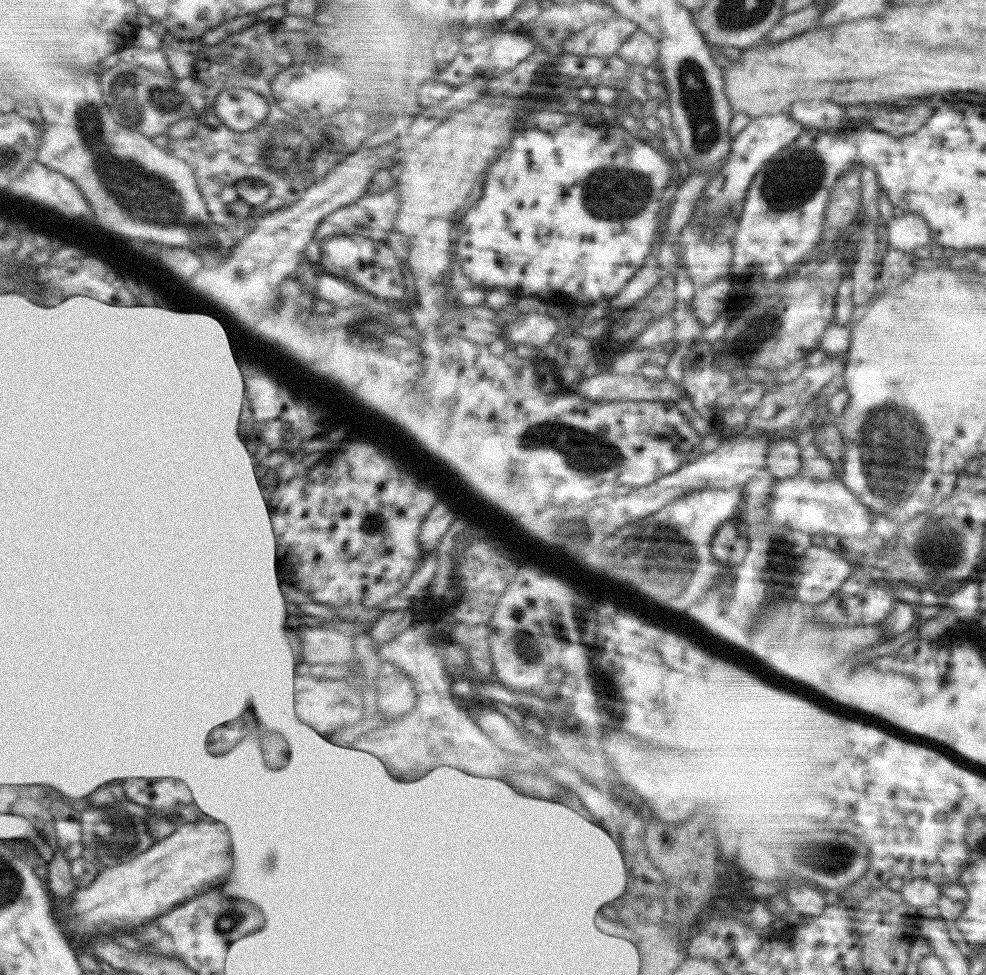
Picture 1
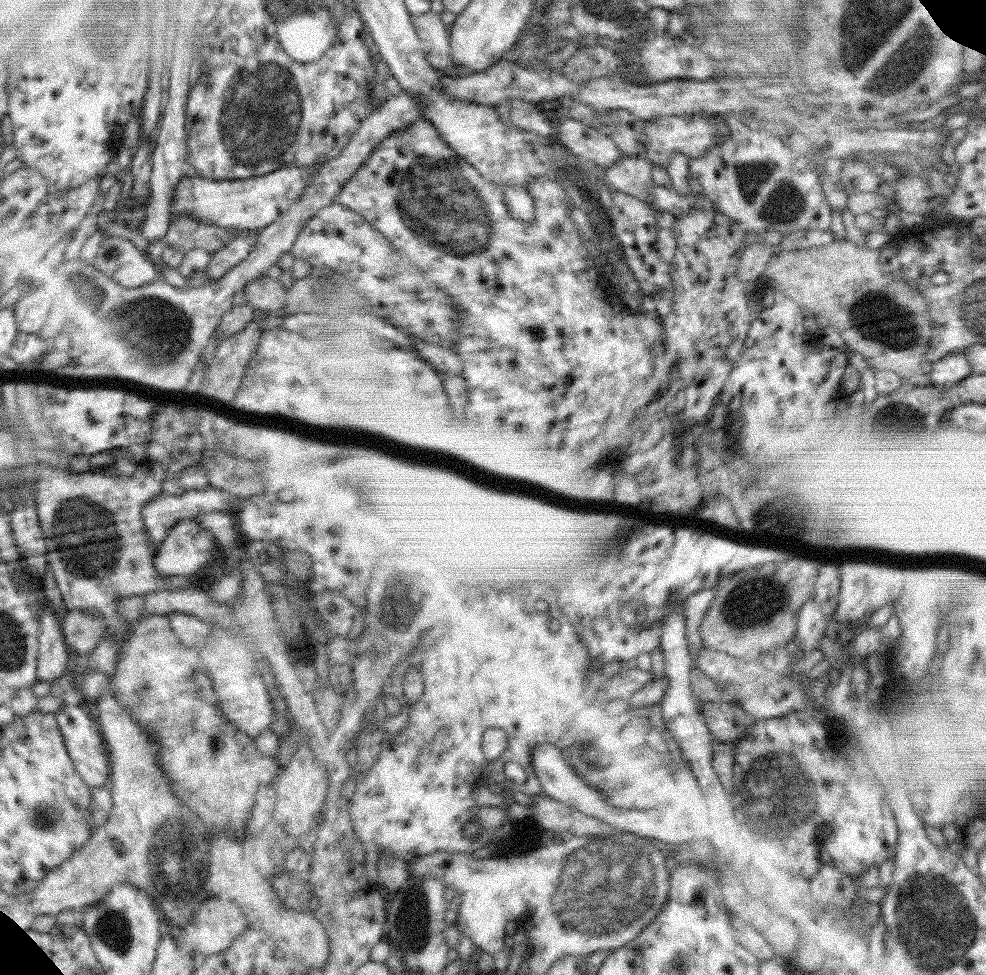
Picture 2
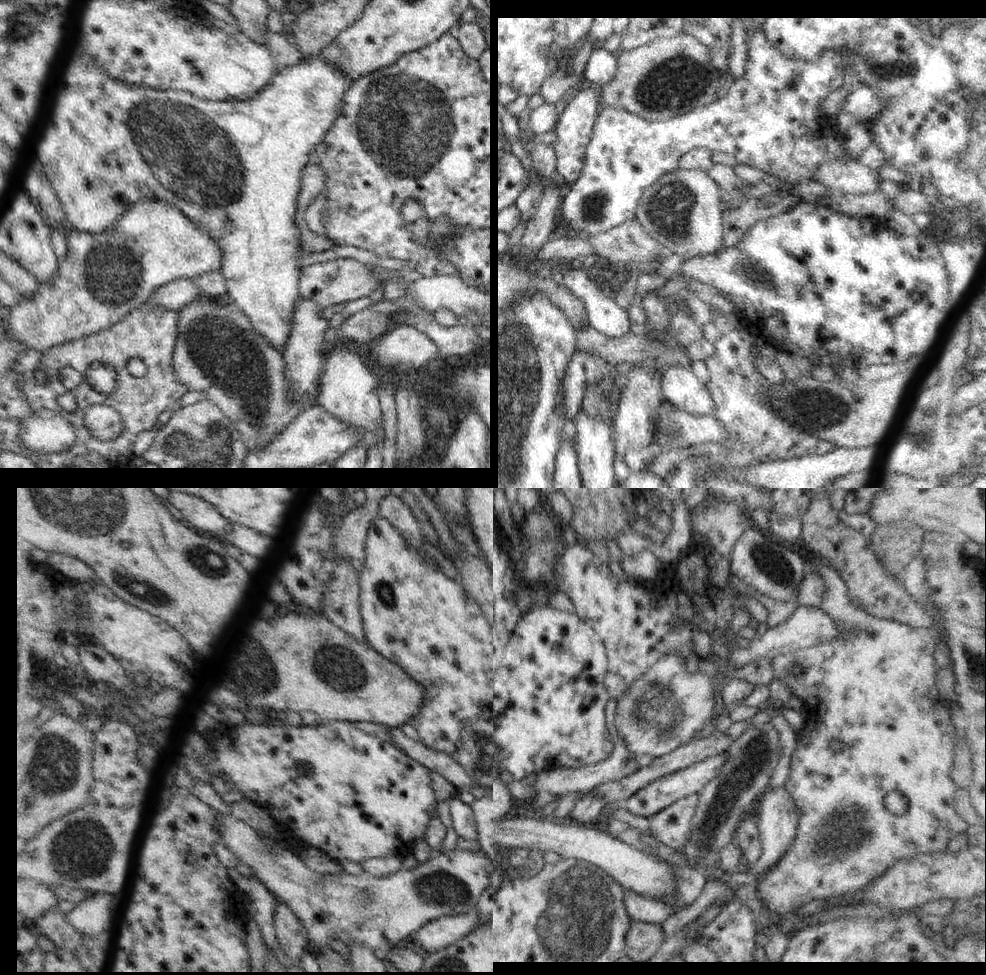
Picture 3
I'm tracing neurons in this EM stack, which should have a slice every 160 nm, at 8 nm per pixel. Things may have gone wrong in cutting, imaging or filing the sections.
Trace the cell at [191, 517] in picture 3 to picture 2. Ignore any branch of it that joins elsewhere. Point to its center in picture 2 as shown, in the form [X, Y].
[85, 748]

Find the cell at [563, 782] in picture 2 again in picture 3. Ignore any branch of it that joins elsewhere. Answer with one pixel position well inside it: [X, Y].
[668, 789]

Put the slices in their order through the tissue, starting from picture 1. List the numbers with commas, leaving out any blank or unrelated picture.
1, 3, 2

